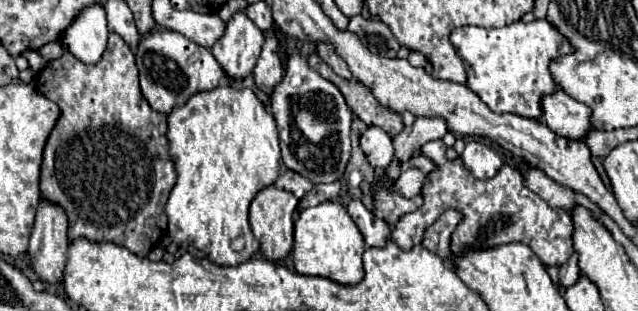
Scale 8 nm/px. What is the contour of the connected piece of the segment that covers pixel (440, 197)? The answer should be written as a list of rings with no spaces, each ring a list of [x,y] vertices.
[[[441,140],[427,142],[423,148],[423,154],[431,158],[437,164],[437,170],[427,174],[423,184],[423,198],[425,204],[417,212],[411,212],[399,220],[399,224],[393,226],[393,242],[409,250],[413,244],[421,242],[423,232],[427,226],[431,226],[439,214],[447,208],[459,208],[463,212],[463,222],[453,232],[453,252],[459,252],[461,248],[491,248],[507,242],[523,242],[529,244],[531,250],[537,254],[537,258],[545,266],[561,266],[569,260],[573,254],[573,242],[571,232],[573,224],[569,214],[563,208],[551,208],[539,194],[531,192],[525,182],[521,170],[515,166],[503,164],[501,170],[489,178],[489,180],[477,180],[461,162],[461,158],[449,162],[445,158],[447,146]]]

